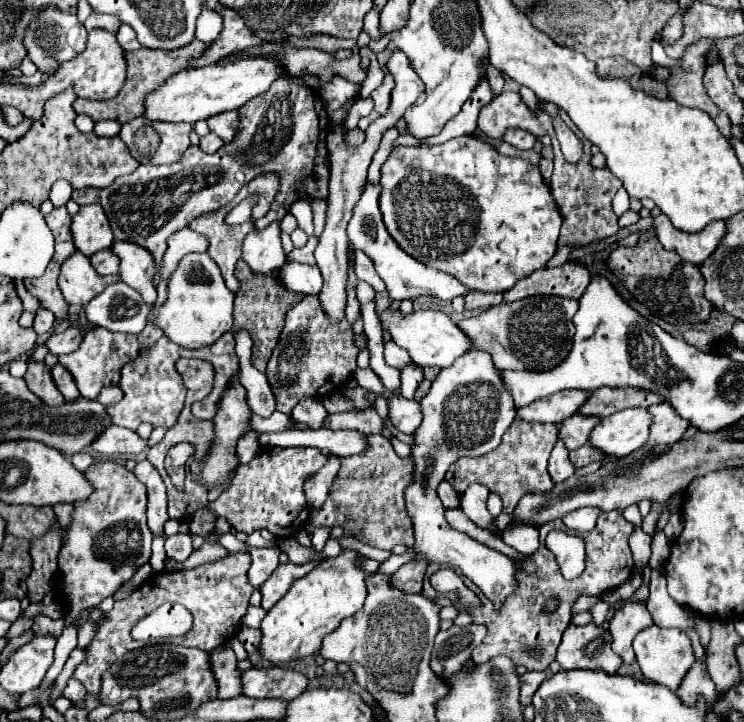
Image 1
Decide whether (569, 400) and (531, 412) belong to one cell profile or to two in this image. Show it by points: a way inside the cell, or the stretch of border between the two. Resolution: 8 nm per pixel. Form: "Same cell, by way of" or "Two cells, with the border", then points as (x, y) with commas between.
Same cell, by way of (550, 409)

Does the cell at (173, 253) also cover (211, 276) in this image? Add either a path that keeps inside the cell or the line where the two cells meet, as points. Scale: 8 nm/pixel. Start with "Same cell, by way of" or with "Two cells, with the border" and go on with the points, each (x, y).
Two cells, with the border (156, 306), (162, 304), (166, 299), (167, 279), (176, 269), (180, 258), (192, 252), (207, 252)

